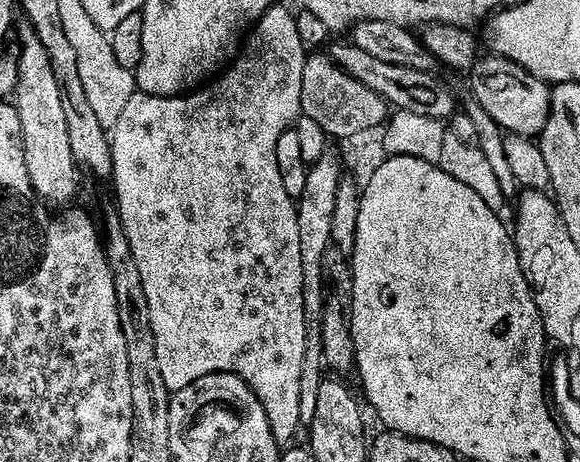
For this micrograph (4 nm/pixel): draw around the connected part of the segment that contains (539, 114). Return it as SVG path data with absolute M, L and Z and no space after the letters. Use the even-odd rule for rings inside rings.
M489 54L487 58L477 58L470 70L470 86L477 101L482 105L482 109L486 109L486 113L490 113L490 117L494 117L494 121L505 133L535 140L546 129L550 117L552 87L514 61L501 59L494 54Z

